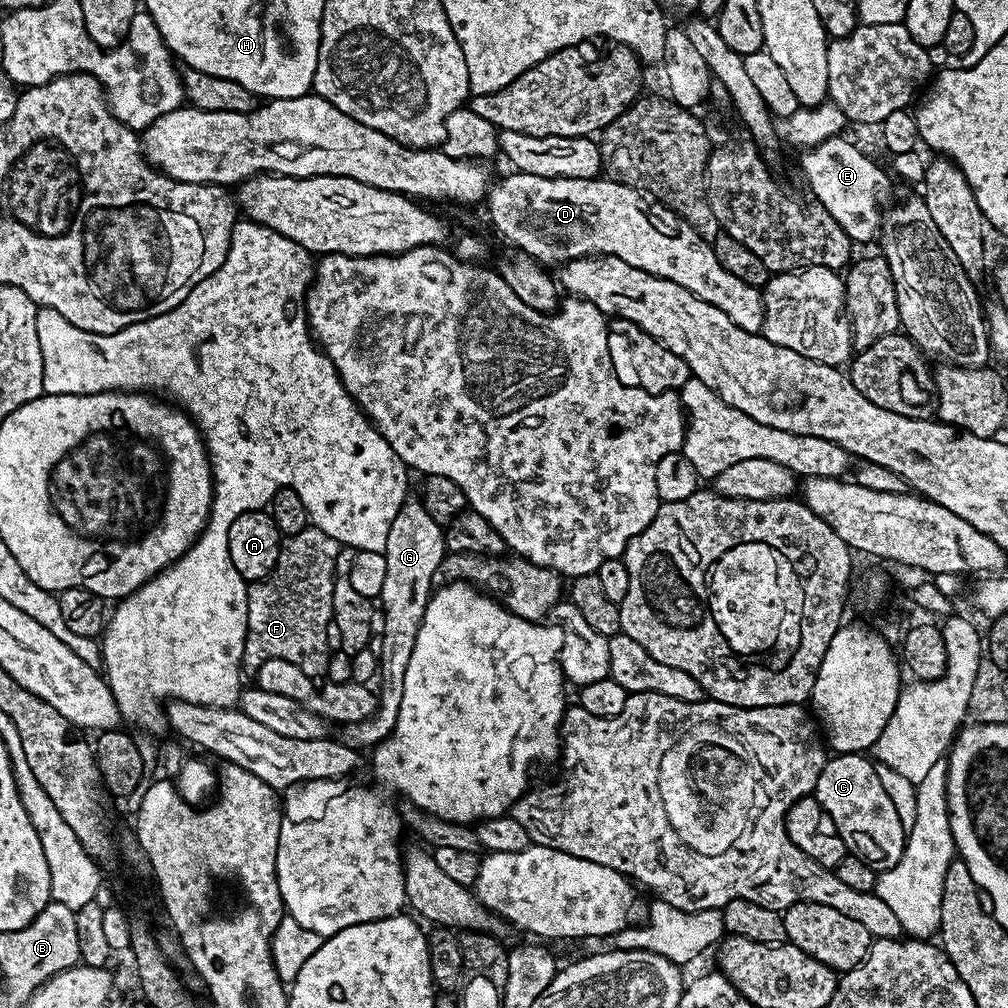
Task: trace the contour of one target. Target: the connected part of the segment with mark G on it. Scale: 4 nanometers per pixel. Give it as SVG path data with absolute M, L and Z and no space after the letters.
M409 498L390 522L390 534L383 550L386 558L386 583L382 585L379 603L384 603L382 652L378 657L378 699L376 713L362 722L350 722L339 729L338 738L346 746L357 750L371 750L394 730L398 710L402 706L402 685L406 682L406 665L414 651L414 638L422 626L428 600L432 597L434 570L446 554L444 528L430 514L423 499Z

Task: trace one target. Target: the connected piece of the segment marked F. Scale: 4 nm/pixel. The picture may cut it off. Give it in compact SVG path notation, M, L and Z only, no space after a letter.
M315 526L283 537L274 570L265 580L248 586L245 669L255 670L269 662L285 660L293 669L308 676L320 676L327 670L336 563L341 547L330 534Z

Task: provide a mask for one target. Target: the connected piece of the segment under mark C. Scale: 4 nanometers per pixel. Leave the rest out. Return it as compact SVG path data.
M854 752L839 753L825 759L822 774L818 774L814 795L826 814L830 814L836 832L849 853L862 858L879 874L893 868L898 858L902 858L906 824L898 818L895 808L885 806L888 788L882 786L877 765L866 757L868 756Z

